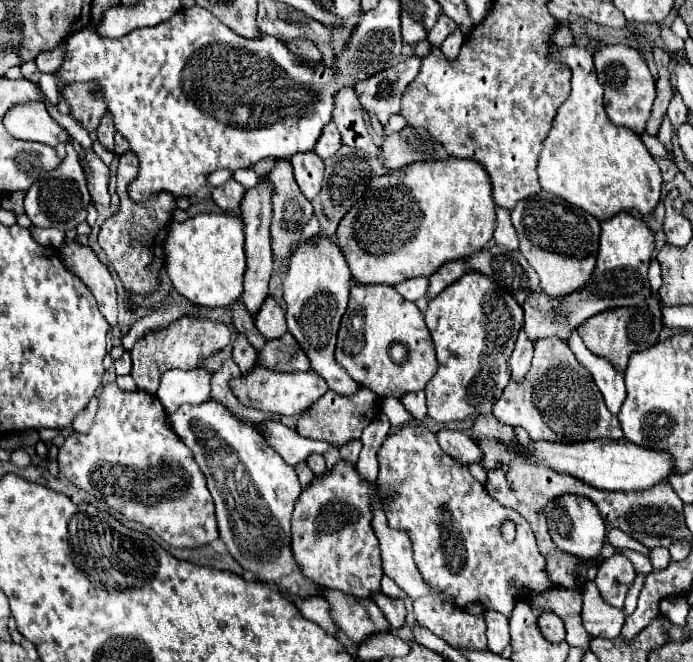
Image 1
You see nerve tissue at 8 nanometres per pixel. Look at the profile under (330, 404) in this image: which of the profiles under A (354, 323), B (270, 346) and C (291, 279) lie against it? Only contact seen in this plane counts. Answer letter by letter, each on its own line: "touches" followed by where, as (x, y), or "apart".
A: touches (371, 390)
B: apart
C: touches (342, 394)

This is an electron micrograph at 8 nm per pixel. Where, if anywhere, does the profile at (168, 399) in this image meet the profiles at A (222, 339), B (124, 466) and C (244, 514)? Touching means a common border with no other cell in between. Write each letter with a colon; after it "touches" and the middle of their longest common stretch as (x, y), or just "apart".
A: touches (171, 369)
B: touches (162, 404)
C: touches (187, 403)

